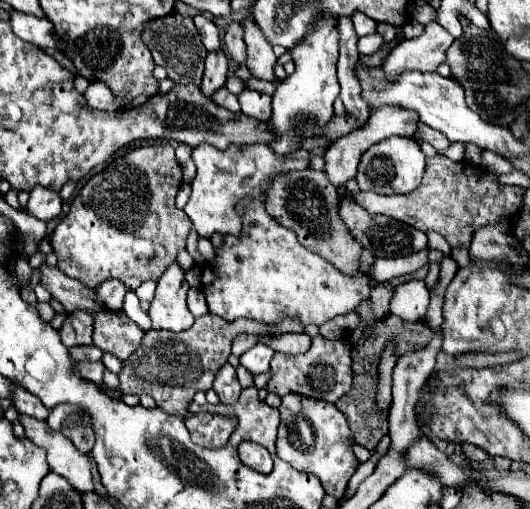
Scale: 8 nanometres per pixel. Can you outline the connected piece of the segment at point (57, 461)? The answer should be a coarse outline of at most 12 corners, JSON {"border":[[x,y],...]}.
{"border":[[21,415],[51,471],[93,491],[91,461],[45,421]]}

